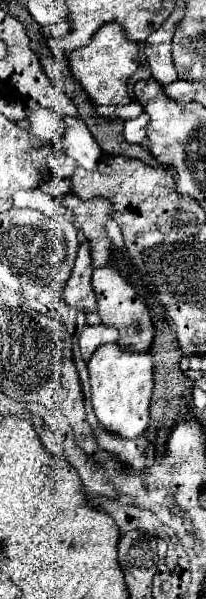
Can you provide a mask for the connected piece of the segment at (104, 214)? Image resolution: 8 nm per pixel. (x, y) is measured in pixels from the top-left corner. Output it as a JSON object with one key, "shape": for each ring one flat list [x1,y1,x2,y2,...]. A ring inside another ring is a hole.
{"shape":[[67,192,61,198,61,204,73,210,77,218,77,228,83,230,85,240,91,242,93,264,97,264,97,268,105,266,111,260,111,250,113,250,113,242,109,240,107,230,105,230,105,224,115,218,113,204,101,196,79,200,79,196,73,192]]}

